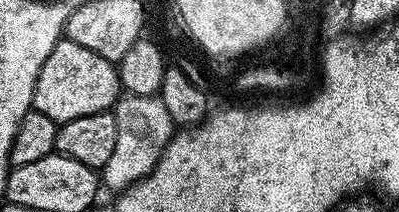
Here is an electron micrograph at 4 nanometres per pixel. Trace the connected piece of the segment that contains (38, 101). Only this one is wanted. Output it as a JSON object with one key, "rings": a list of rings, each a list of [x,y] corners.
{"rings":[[[64,37],[53,49],[53,53],[45,57],[37,73],[31,105],[34,110],[45,113],[45,117],[60,124],[73,121],[73,117],[89,117],[89,113],[112,110],[120,95],[116,64],[93,53],[93,49],[85,49],[85,45],[77,45]]]}

